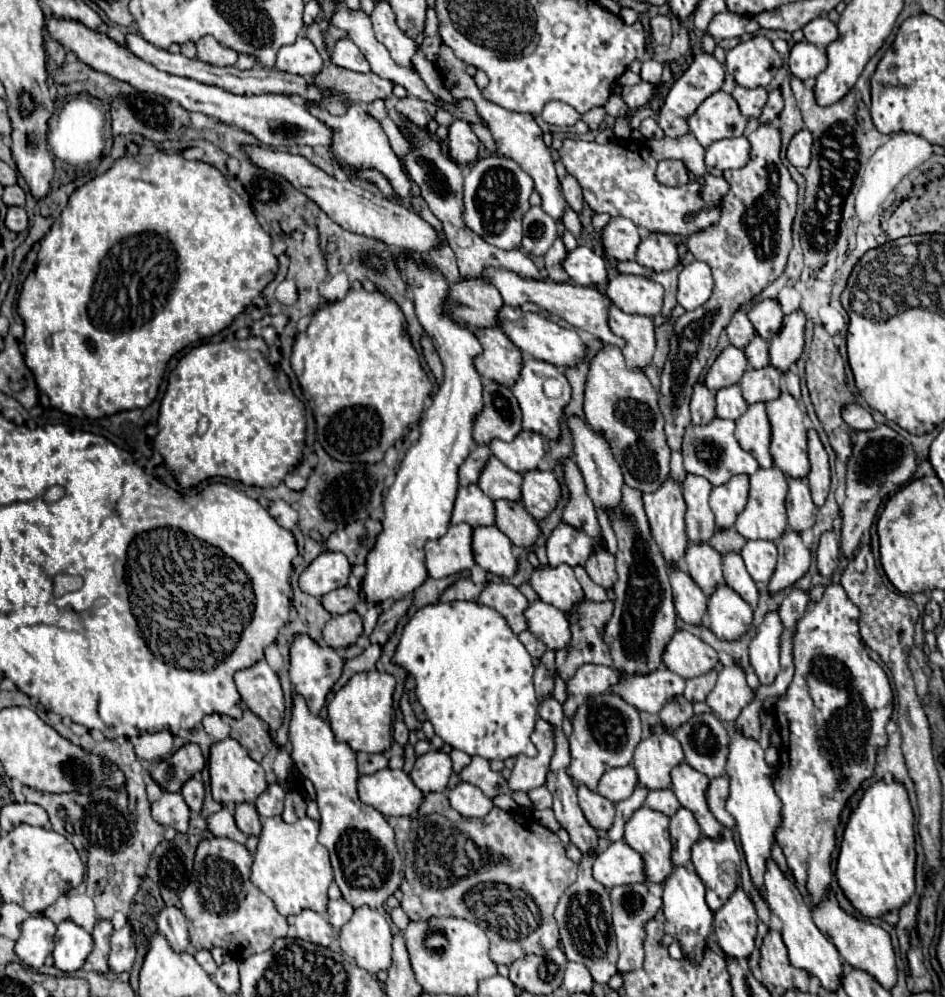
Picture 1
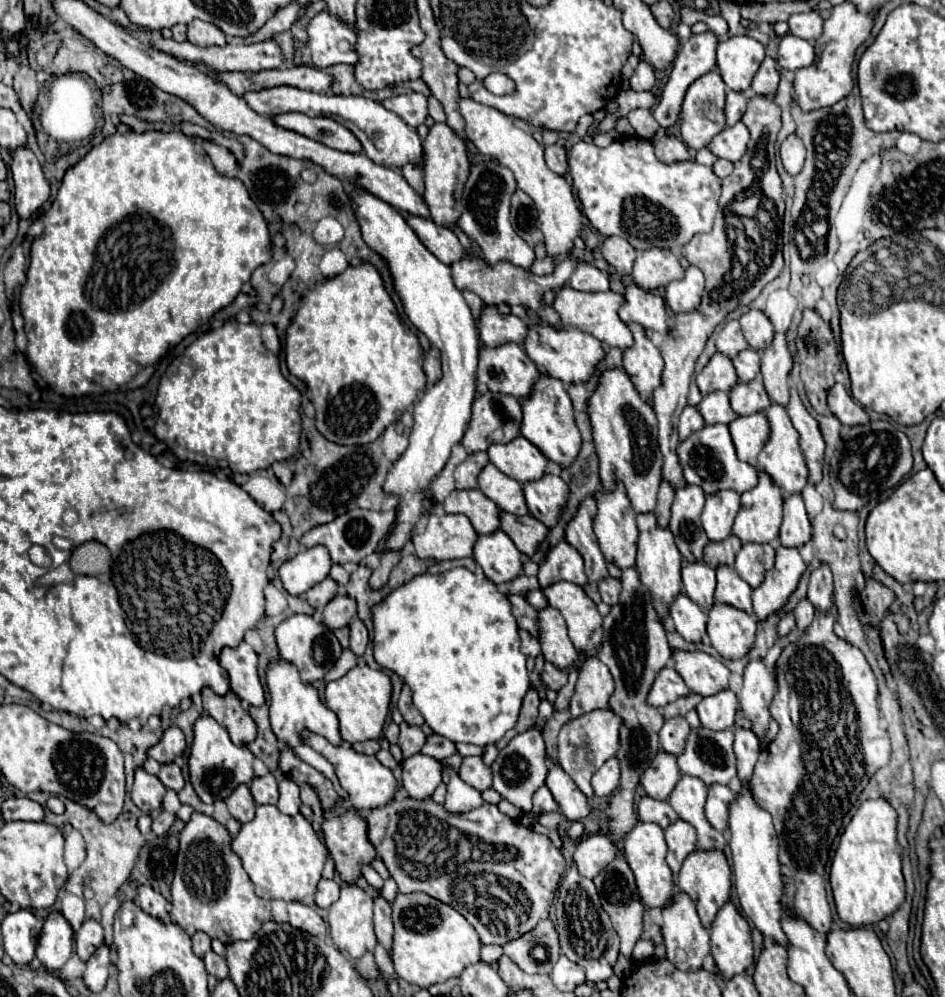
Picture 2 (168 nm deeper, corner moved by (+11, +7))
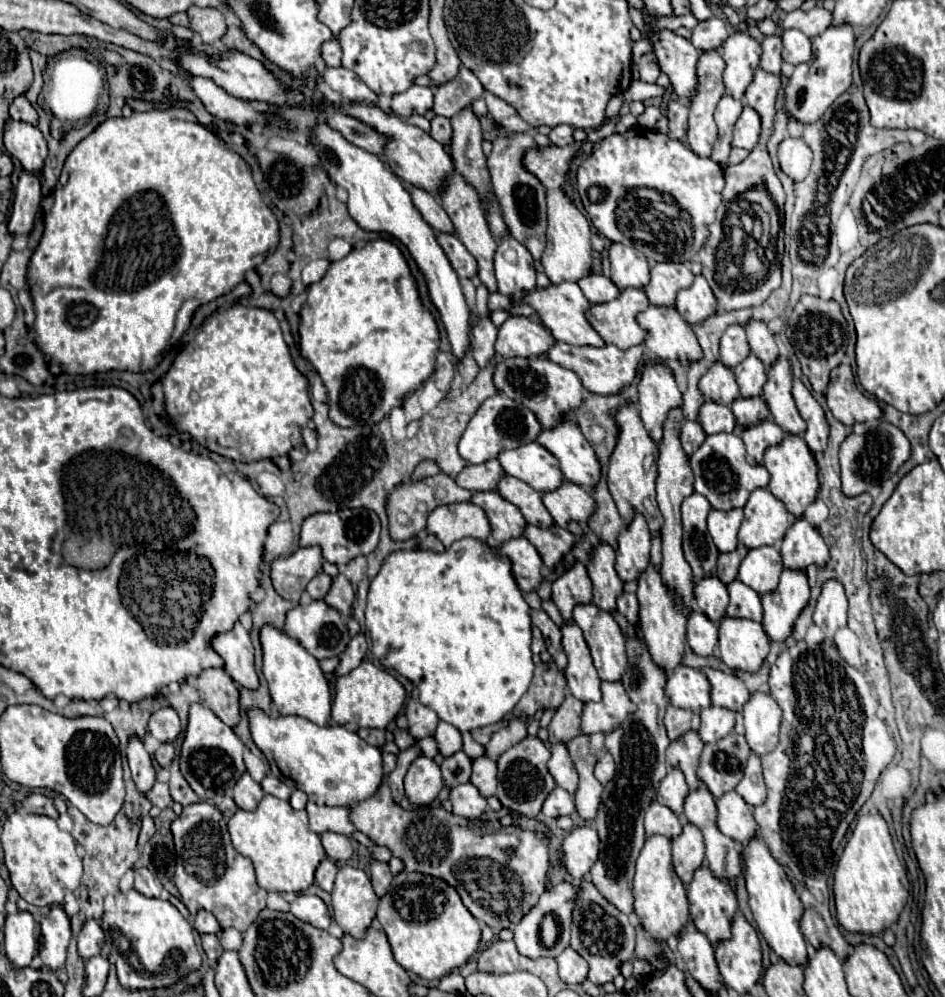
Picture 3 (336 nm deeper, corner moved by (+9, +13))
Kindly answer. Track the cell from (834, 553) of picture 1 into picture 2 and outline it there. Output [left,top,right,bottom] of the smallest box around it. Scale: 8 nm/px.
[807,565,835,615]

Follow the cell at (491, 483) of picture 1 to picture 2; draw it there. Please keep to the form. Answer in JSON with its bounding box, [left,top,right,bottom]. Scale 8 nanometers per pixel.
[479,463,529,517]

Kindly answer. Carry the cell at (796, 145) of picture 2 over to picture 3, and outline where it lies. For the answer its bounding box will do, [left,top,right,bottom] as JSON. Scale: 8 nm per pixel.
[777,137,811,181]

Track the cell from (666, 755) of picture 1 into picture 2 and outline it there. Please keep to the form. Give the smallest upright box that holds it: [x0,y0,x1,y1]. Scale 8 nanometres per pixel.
[641,751,681,801]

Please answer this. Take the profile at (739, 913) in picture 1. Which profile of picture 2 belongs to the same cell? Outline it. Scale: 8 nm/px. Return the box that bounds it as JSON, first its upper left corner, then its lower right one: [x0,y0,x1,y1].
[711,903,753,979]

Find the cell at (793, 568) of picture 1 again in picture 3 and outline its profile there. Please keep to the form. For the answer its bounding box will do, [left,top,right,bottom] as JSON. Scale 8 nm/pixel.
[761,569,809,641]

